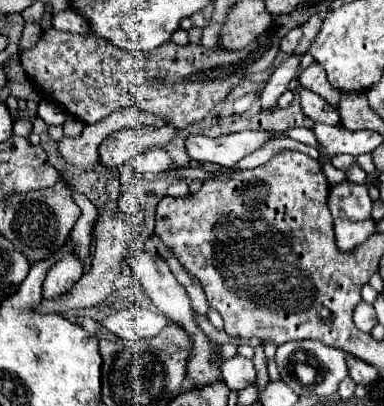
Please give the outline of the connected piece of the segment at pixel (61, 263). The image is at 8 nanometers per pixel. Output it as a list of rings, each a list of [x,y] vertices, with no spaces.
[[[64,255],[58,259],[46,273],[46,279],[42,283],[42,297],[52,299],[64,295],[82,275],[82,263],[72,255]]]

